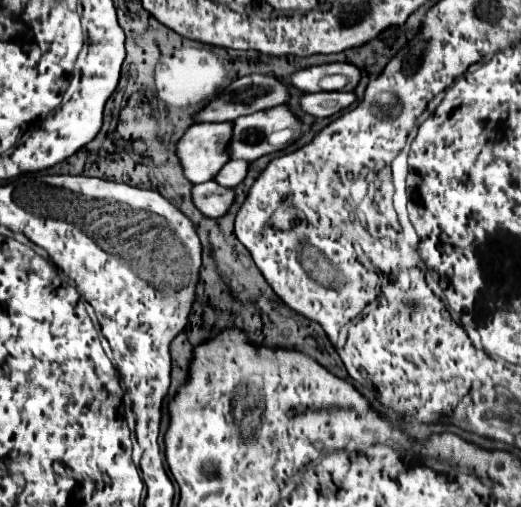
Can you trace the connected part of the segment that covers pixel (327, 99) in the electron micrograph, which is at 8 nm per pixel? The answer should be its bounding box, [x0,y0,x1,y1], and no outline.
[300,92,356,118]

